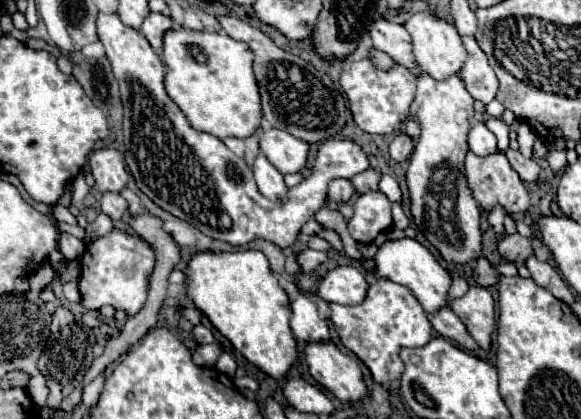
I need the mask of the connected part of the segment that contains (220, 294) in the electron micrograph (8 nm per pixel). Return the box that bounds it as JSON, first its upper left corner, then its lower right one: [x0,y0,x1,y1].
[187,251,299,379]

